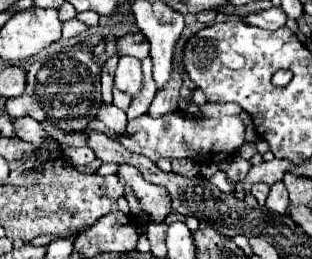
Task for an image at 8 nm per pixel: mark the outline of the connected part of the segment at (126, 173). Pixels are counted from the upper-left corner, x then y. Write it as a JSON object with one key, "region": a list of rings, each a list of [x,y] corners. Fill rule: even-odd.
{"region":[[[121,165],[117,175],[119,175],[119,179],[123,179],[133,189],[133,193],[139,199],[141,209],[149,217],[149,221],[163,223],[173,213],[167,189],[145,181],[141,177],[141,171],[139,169],[135,169],[131,165]]]}

